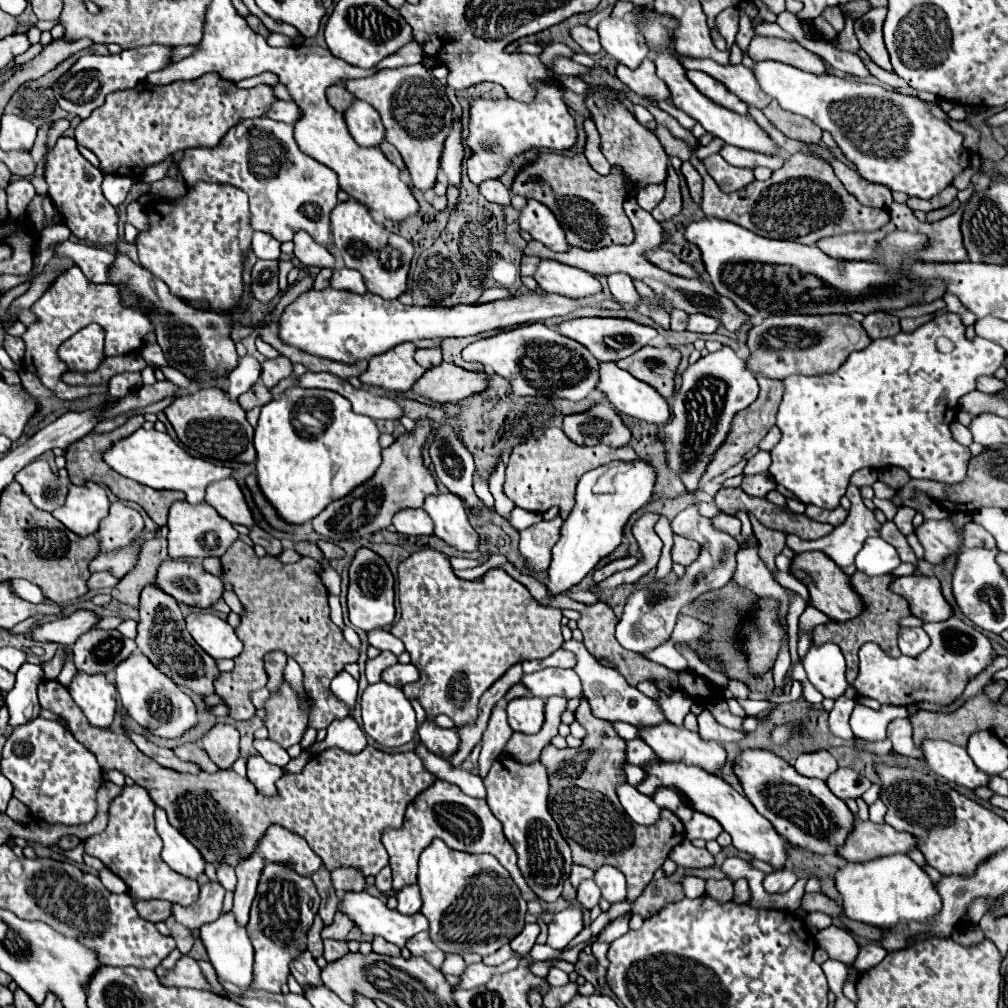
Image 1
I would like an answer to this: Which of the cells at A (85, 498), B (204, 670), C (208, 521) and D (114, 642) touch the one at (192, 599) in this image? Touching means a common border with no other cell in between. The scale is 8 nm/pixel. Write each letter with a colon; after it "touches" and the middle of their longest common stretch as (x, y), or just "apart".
A: apart
B: touches (165, 592)
C: touches (178, 559)
D: apart

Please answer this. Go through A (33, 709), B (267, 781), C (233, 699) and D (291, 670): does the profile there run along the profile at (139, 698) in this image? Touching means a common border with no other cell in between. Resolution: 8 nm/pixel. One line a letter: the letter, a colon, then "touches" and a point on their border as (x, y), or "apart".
A: apart
B: apart
C: apart
D: apart

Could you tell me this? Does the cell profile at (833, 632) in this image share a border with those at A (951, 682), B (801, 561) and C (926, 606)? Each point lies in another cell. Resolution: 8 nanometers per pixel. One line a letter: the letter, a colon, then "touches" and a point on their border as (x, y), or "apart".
A: touches (875, 644)
B: touches (857, 598)
C: touches (900, 595)

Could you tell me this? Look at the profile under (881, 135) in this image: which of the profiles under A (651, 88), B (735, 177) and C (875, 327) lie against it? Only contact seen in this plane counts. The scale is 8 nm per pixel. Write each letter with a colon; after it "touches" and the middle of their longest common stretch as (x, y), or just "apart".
A: apart
B: apart
C: apart

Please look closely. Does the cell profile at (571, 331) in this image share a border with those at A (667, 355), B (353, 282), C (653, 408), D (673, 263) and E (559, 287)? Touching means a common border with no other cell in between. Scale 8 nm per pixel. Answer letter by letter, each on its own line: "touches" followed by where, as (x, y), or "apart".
A: touches (631, 354)
B: apart
C: touches (607, 361)
D: apart
E: apart

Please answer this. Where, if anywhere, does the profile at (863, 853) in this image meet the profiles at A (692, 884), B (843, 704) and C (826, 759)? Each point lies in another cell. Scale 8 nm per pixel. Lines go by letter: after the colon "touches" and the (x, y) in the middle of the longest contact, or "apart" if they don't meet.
A: apart
B: apart
C: apart

